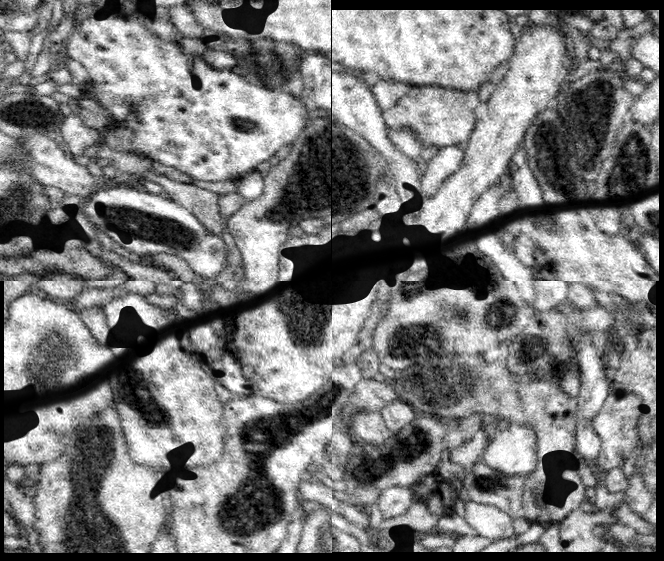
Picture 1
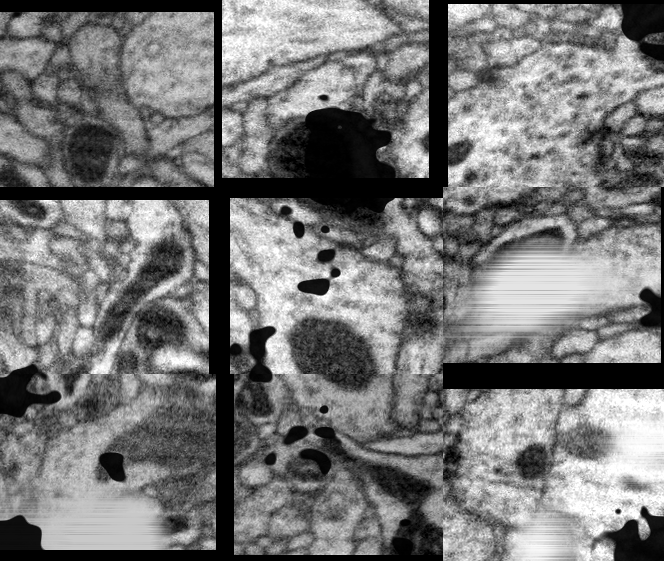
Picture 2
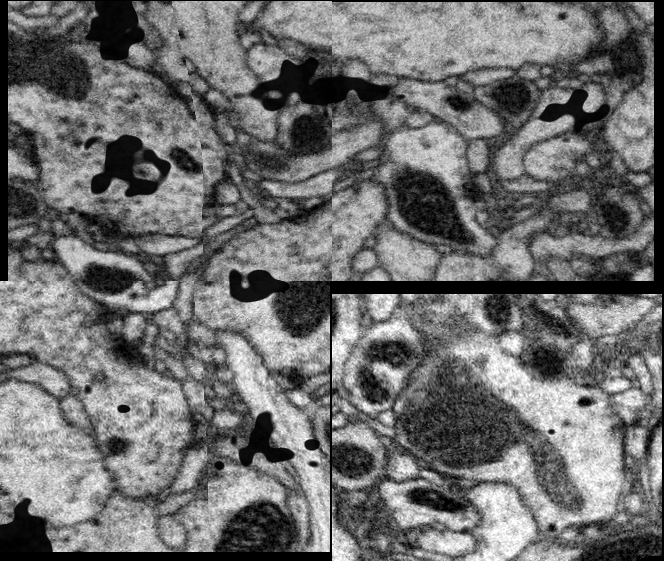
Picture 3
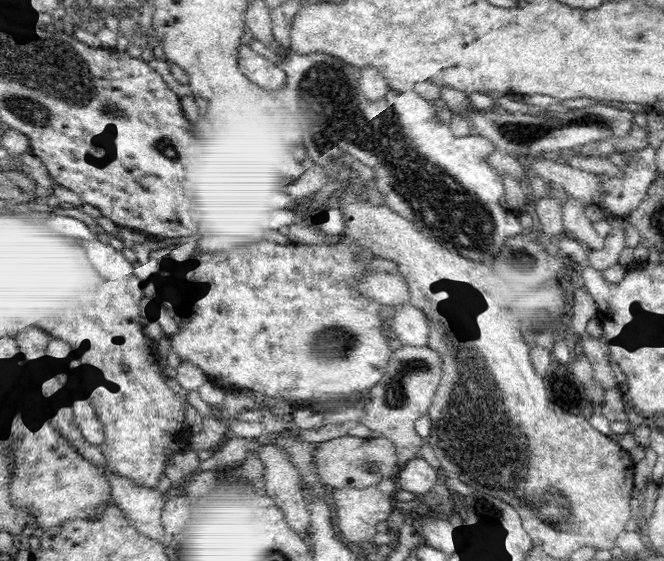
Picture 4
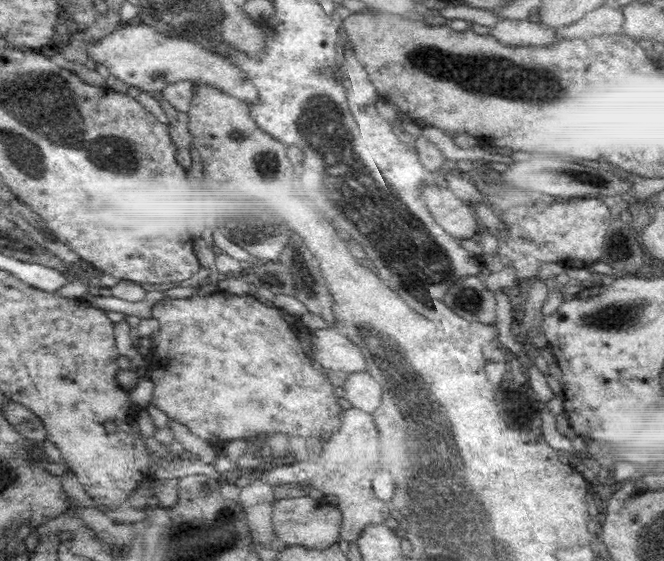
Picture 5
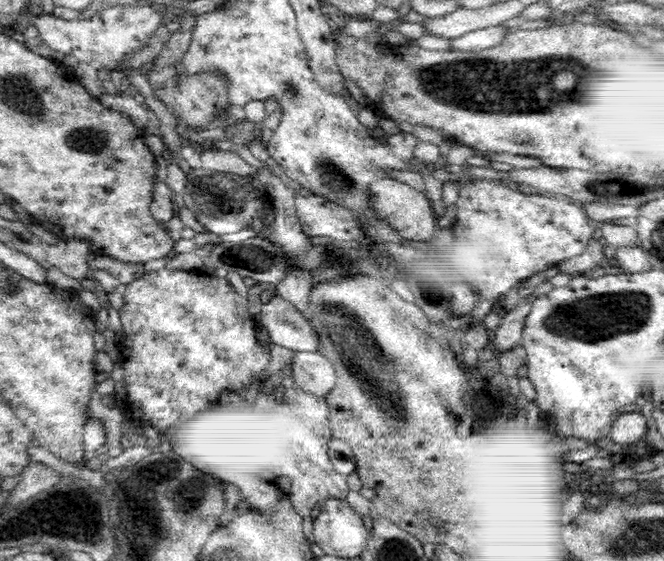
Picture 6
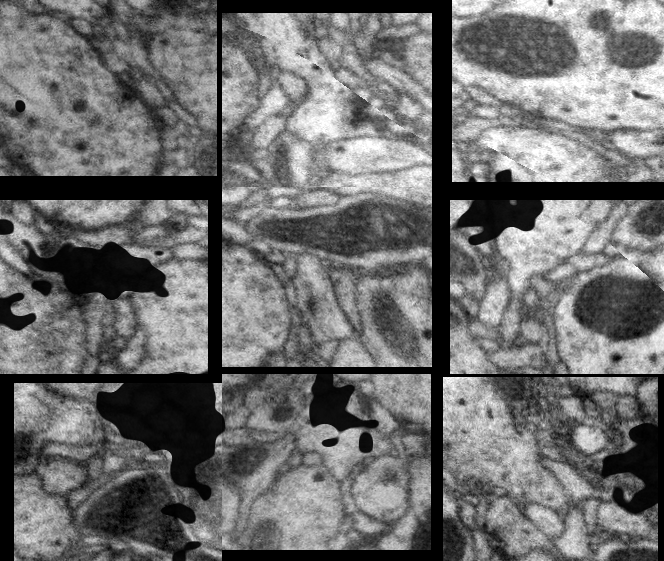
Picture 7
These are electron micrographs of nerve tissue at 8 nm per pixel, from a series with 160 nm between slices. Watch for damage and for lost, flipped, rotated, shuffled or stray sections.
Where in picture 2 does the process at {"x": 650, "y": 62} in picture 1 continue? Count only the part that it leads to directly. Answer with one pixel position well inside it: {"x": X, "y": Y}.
{"x": 28, "y": 57}

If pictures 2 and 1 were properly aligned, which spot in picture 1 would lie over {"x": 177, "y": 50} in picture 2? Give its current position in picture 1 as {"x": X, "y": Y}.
{"x": 458, "y": 23}

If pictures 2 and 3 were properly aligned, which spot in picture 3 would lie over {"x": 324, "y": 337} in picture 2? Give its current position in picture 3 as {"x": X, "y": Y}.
{"x": 318, "y": 281}

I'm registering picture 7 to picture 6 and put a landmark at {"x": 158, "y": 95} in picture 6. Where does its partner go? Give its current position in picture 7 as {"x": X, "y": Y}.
{"x": 180, "y": 62}

